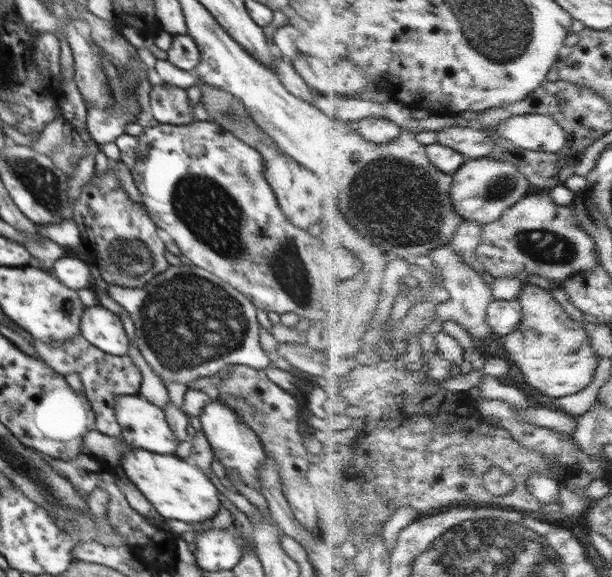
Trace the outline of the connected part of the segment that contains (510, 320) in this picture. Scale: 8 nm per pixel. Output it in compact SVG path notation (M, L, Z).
M518 299L516 301L494 300L488 309L488 322L500 336L514 333L524 319L524 306Z

